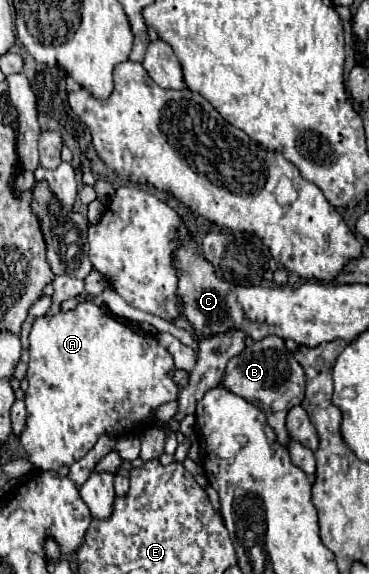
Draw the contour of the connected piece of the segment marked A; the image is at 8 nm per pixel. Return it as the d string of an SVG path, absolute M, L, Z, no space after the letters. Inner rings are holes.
M91 300L81 302L75 310L69 312L35 318L29 342L29 388L25 392L27 428L21 434L21 446L25 448L27 460L39 470L75 464L95 446L97 438L103 434L121 438L131 434L133 428L137 430L137 424L141 424L141 430L145 430L153 420L155 410L179 396L179 388L169 376L175 372L173 356L157 342L157 338L153 334L139 334Z

